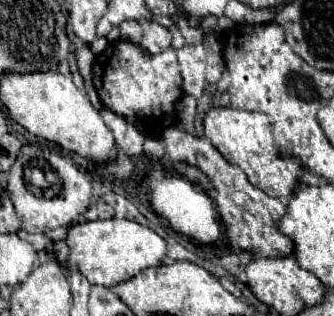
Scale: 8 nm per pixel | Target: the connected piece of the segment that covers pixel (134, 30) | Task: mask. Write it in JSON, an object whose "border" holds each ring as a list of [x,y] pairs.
{"border":[[[123,22],[119,26],[119,32],[121,32],[121,38],[123,40],[129,40],[129,42],[139,42],[141,38],[141,26],[137,22]]]}

